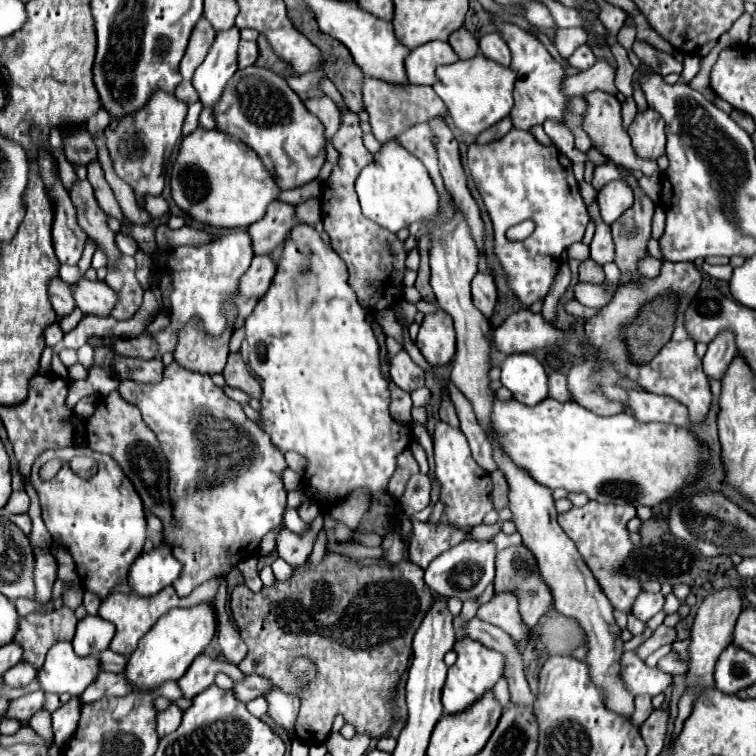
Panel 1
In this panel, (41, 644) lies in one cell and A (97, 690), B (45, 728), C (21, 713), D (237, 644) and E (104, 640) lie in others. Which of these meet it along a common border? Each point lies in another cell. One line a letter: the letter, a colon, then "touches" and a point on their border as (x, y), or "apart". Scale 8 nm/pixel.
A: apart
B: apart
C: apart
D: apart
E: touches (74, 630)

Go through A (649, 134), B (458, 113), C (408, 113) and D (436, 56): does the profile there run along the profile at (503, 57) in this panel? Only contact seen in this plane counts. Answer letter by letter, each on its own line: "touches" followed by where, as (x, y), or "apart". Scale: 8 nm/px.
A: apart
B: touches (494, 60)
C: apart
D: apart

